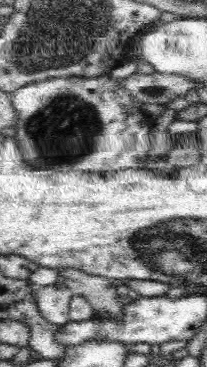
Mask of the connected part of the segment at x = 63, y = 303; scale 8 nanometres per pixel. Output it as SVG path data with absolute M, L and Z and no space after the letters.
M66 286L34 287L33 298L39 314L48 323L56 326L63 326L71 319L69 318L69 303L72 292Z

